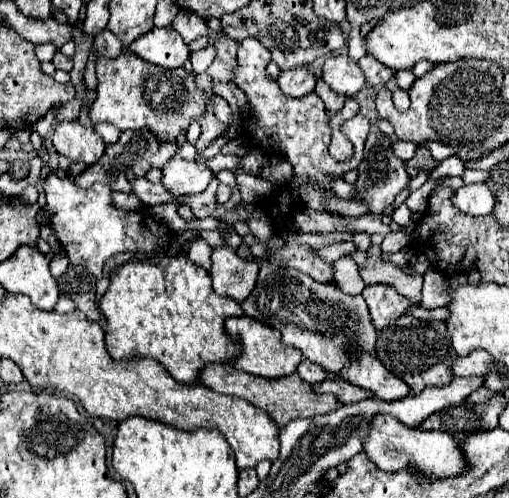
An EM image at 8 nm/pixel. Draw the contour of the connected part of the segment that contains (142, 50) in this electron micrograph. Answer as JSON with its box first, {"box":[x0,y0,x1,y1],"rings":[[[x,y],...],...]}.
{"box":[128,27,190,69],"rings":[[[154,27],[144,37],[136,39],[128,49],[140,55],[144,61],[166,69],[182,67],[190,57],[190,49],[184,43],[182,35],[170,27]]]}

